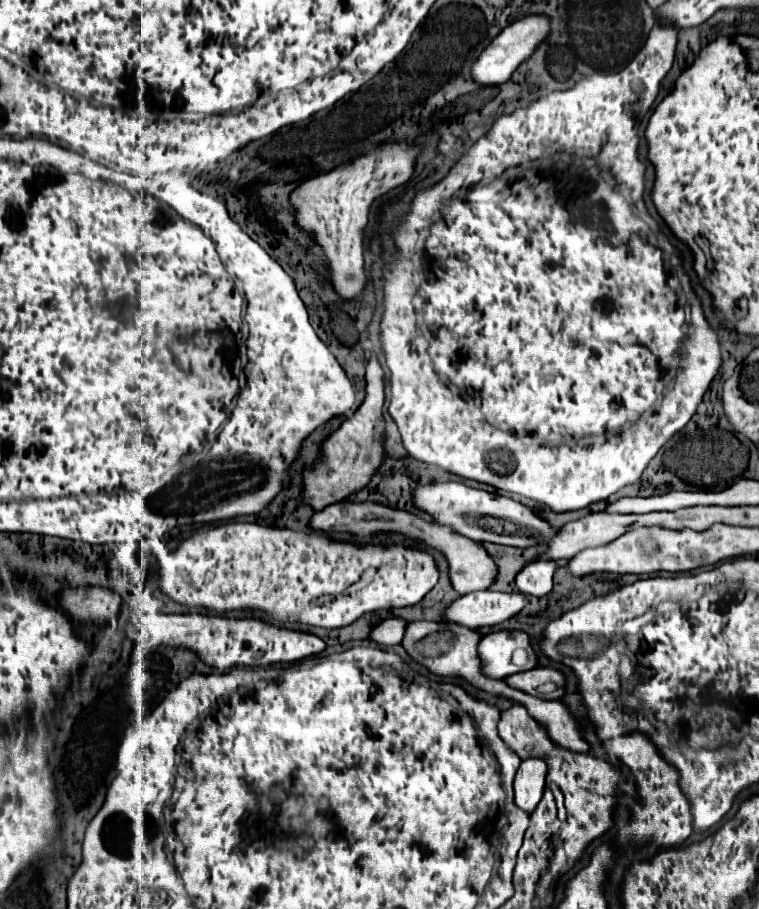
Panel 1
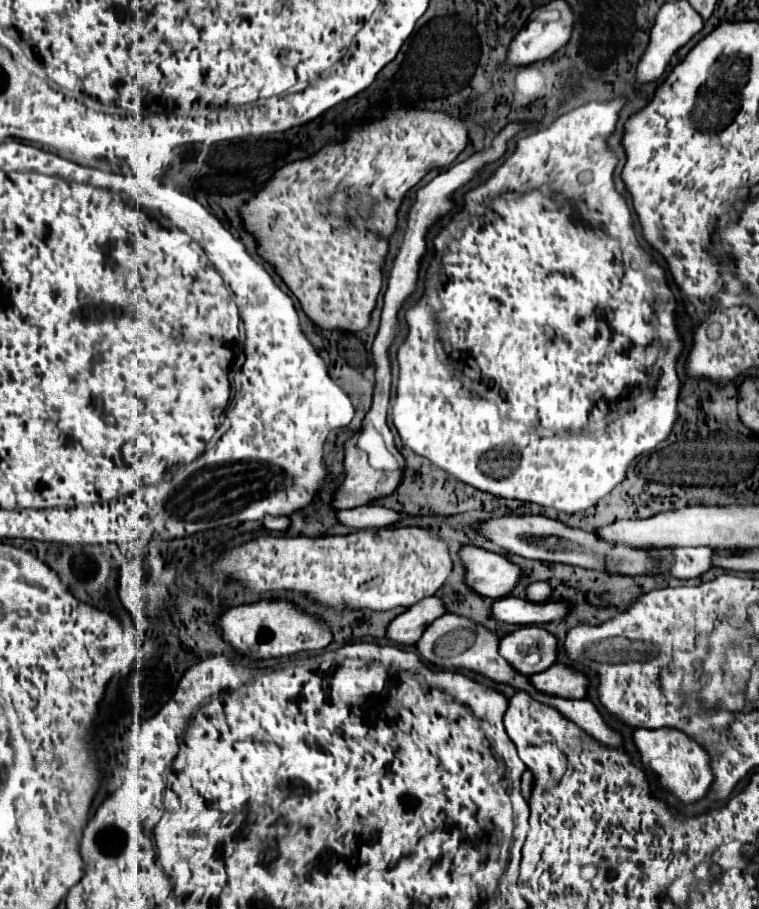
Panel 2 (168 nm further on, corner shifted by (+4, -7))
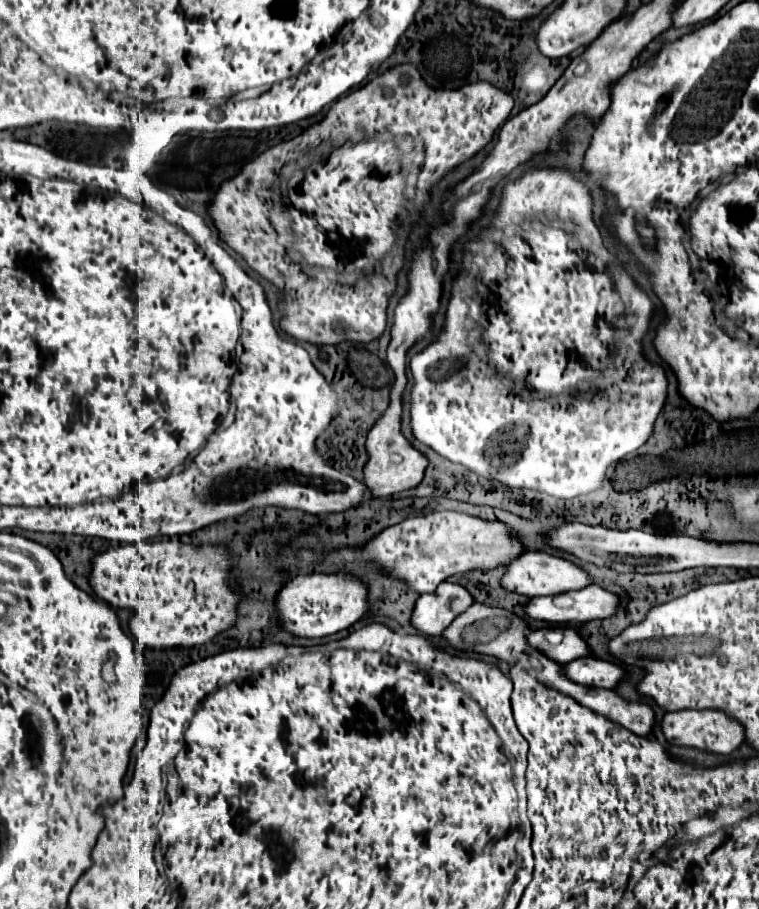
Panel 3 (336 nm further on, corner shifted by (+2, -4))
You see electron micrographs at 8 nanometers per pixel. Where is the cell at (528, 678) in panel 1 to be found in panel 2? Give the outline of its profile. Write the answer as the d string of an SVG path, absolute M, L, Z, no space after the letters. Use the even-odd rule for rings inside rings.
M554 663L550 669L532 675L536 689L558 695L564 699L584 699L588 689L588 677L582 671L576 671L564 663Z

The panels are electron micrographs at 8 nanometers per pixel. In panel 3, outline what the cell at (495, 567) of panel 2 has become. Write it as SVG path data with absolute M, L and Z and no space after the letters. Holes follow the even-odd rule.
M526 552L526 554L514 558L514 562L506 564L506 572L500 578L500 586L504 590L524 594L528 598L542 596L542 594L558 594L558 592L566 592L566 590L580 590L588 584L590 584L590 578L586 578L586 574L582 574L582 570L578 570L578 566L574 566L572 562L568 562L564 558L550 556L544 552Z

